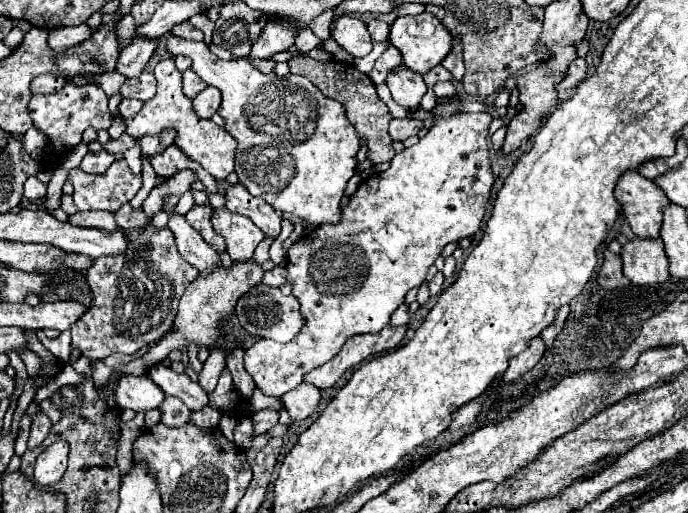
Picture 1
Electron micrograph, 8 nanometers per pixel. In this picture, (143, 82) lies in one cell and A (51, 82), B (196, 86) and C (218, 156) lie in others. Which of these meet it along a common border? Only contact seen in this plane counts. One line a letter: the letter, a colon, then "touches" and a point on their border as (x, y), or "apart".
A: apart
B: apart
C: touches (155, 88)

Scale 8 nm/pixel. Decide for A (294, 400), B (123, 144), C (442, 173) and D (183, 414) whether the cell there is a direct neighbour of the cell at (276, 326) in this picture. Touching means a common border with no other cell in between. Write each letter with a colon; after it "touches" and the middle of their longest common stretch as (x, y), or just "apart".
A: apart
B: apart
C: touches (298, 330)
D: apart

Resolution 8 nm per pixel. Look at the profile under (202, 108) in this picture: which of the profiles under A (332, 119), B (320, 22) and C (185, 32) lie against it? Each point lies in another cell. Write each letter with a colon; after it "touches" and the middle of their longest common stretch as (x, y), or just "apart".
A: touches (220, 93)
B: apart
C: apart

